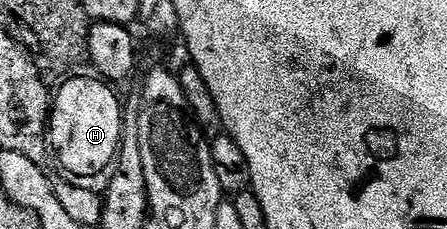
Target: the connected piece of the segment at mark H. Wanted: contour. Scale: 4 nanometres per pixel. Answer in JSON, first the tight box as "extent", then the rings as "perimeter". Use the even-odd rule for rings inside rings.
{"extent":[54,76,122,165],"perimeter":[[[69,76],[60,94],[54,97],[54,125],[60,130],[54,141],[54,157],[64,165],[104,165],[115,162],[120,152],[122,116],[120,101],[111,84],[103,79],[87,81],[84,77]]]}

